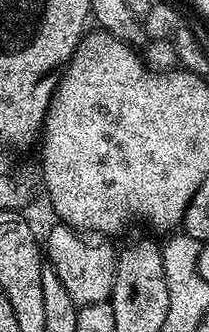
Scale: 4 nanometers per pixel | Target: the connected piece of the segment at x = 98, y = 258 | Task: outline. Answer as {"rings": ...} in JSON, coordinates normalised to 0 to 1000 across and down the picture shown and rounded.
{"rings":[[[254,672],[254,681],[234,690],[234,705],[206,714],[206,762],[225,777],[225,795],[254,807],[263,828],[282,828],[301,864],[321,864],[321,889],[340,889],[340,901],[378,925],[517,910],[536,889],[560,816],[565,765],[502,726],[517,723],[450,720],[440,711],[344,690],[335,678],[297,678],[287,672]]]}

